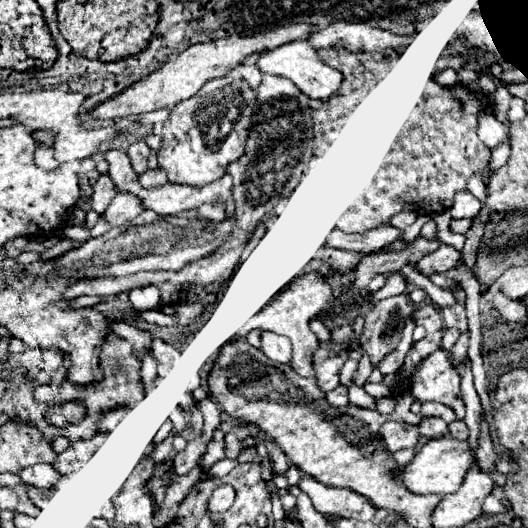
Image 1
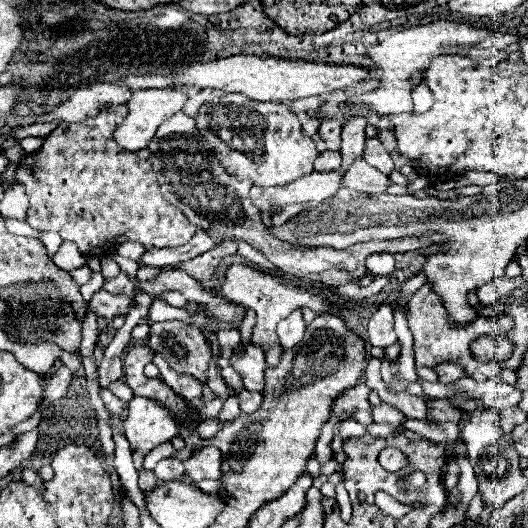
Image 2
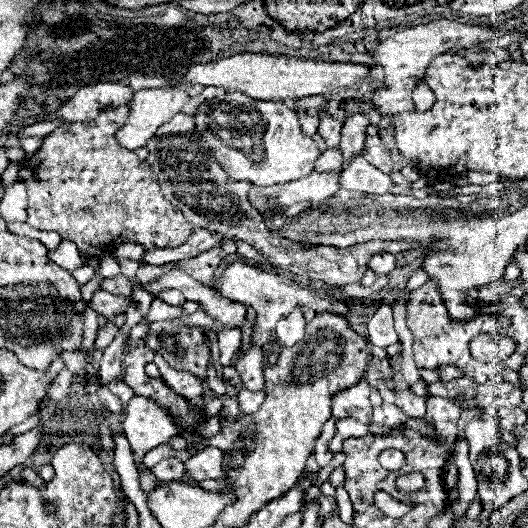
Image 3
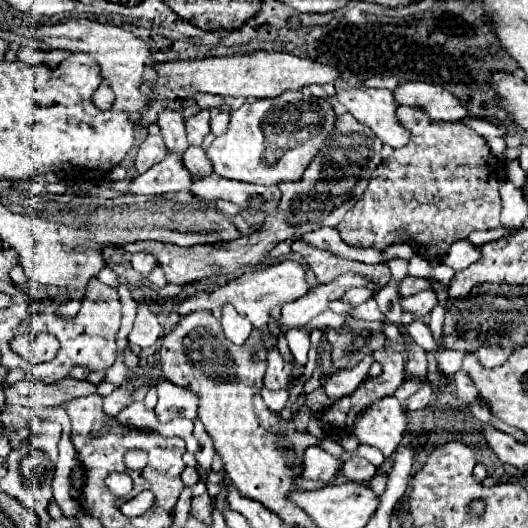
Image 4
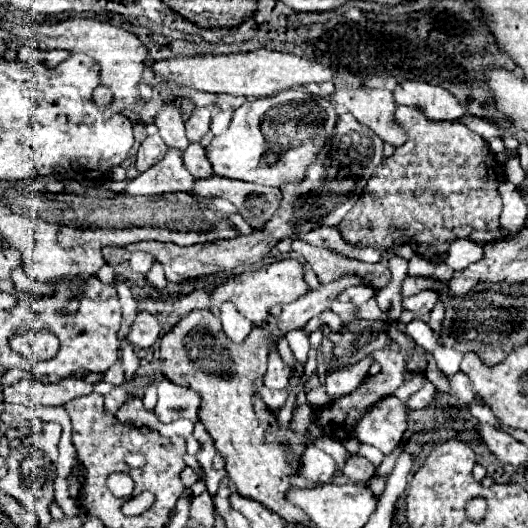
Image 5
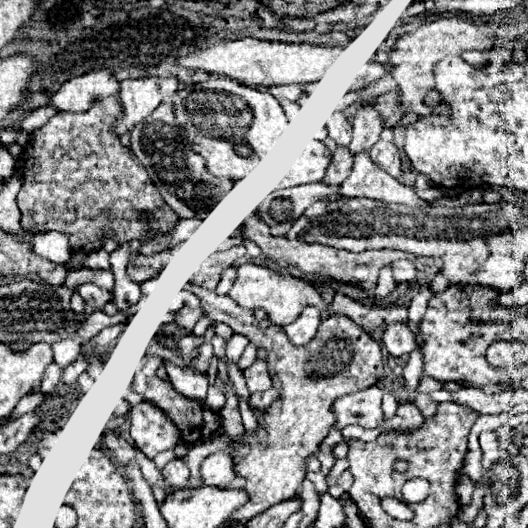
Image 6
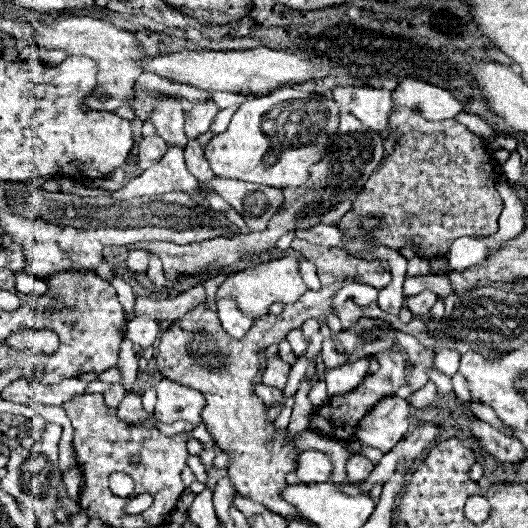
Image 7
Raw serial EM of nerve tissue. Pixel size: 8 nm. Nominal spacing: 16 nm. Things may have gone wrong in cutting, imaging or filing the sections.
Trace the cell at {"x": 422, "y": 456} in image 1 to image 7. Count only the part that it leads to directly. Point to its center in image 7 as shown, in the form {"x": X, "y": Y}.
{"x": 340, "y": 510}

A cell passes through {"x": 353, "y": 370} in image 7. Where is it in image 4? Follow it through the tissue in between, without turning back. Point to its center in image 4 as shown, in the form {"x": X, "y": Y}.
{"x": 344, "y": 383}

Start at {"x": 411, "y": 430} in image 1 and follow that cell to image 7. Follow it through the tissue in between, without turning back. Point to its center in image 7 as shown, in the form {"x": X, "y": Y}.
{"x": 313, "y": 466}

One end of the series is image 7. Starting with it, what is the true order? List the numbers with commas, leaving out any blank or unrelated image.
7, 6, 5, 4, 3, 2, 1

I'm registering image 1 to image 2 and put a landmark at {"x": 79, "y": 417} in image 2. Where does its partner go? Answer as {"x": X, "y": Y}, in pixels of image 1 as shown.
{"x": 496, "y": 345}

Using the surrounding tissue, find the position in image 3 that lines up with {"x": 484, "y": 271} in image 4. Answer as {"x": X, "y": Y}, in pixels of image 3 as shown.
{"x": 43, "y": 271}

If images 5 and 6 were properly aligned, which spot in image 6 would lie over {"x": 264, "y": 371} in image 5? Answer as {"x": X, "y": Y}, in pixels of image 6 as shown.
{"x": 270, "y": 375}

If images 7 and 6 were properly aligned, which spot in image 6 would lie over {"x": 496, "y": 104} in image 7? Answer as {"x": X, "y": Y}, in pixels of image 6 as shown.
{"x": 18, "y": 96}

